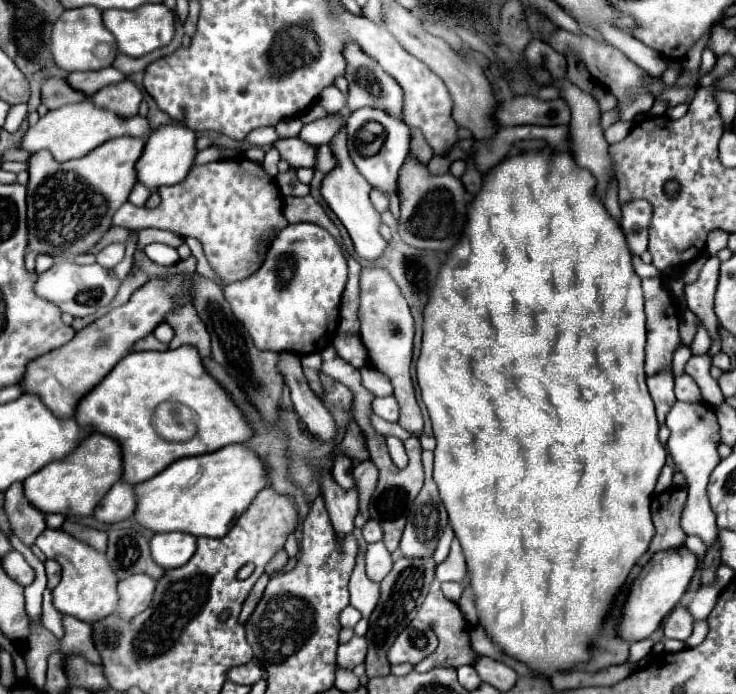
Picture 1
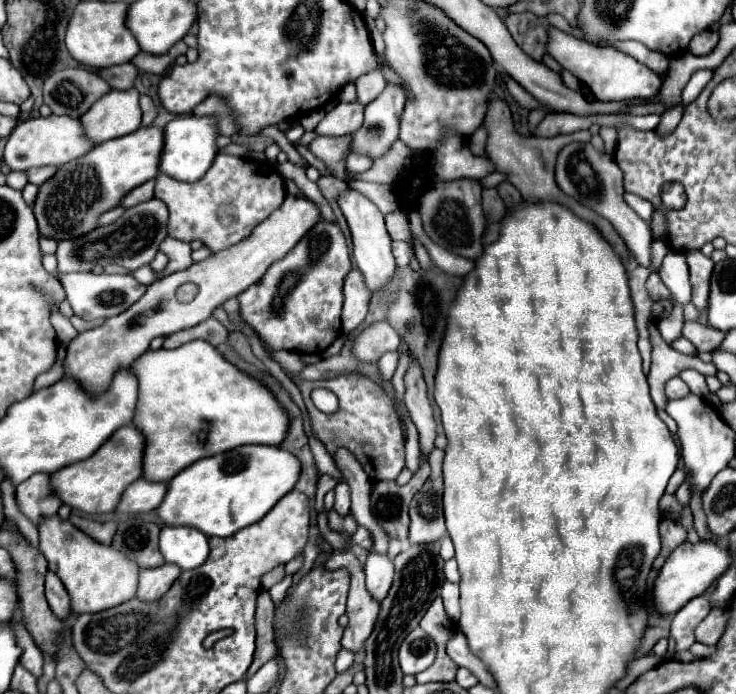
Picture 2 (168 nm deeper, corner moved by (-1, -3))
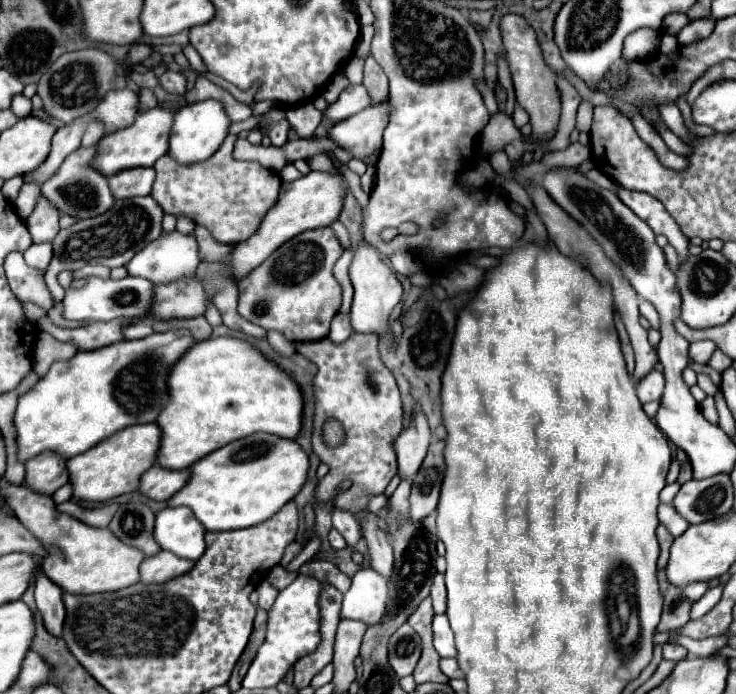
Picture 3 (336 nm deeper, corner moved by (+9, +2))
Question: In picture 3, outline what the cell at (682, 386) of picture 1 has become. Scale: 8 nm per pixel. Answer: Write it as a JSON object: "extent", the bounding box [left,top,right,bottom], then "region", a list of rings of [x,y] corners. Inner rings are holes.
{"extent":[636,372,666,404],"region":[[[650,372],[644,380],[640,380],[636,384],[638,388],[638,398],[642,404],[646,402],[652,402],[652,400],[660,400],[662,392],[664,392],[664,386],[666,386],[666,380],[664,380],[664,374],[662,372]]]}

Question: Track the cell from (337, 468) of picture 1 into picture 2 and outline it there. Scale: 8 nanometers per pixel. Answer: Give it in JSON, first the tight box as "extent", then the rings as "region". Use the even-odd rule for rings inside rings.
{"extent":[334,483,350,517],"region":[[[346,483],[336,485],[336,499],[334,499],[334,511],[342,517],[350,515],[350,487]]]}

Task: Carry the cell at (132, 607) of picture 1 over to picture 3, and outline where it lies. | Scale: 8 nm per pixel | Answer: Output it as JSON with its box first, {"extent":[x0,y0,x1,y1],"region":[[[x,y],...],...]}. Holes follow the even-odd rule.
{"extent":[140,550,194,584],"region":[[[162,550],[156,556],[150,556],[140,564],[140,582],[142,584],[164,584],[170,578],[188,572],[192,564],[194,562],[178,558],[172,552]]]}

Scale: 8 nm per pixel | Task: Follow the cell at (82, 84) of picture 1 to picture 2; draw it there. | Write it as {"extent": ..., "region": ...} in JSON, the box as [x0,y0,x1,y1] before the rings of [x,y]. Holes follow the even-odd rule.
{"extent":[100,63,138,89],"region":[[[122,63],[112,65],[106,69],[100,69],[100,75],[110,83],[112,89],[130,89],[134,87],[134,79],[138,77],[138,67],[134,63]]]}

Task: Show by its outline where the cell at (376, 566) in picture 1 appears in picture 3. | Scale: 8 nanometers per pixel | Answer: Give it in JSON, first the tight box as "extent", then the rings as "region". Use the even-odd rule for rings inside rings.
{"extent":[342,566,386,624],"region":[[[362,566],[354,578],[350,590],[344,594],[342,618],[362,620],[366,624],[378,624],[386,608],[386,580],[370,566]]]}

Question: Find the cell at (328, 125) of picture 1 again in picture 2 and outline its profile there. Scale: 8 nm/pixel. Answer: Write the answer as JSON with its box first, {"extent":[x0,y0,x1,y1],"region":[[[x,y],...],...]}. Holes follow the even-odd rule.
{"extent":[314,101,364,137],"region":[[[358,101],[352,103],[338,103],[326,117],[318,123],[314,129],[318,135],[328,135],[328,137],[342,137],[342,135],[352,135],[358,125],[362,125],[364,117],[364,107]]]}

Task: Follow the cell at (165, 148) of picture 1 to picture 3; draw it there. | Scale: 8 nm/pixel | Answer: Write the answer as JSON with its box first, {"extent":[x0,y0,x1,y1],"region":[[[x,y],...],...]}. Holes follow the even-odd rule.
{"extent":[168,100,230,164],"region":[[[204,100],[196,104],[182,106],[174,112],[174,124],[170,132],[170,148],[168,156],[174,158],[178,164],[198,164],[208,160],[216,148],[220,148],[222,140],[226,138],[230,120],[218,100]]]}

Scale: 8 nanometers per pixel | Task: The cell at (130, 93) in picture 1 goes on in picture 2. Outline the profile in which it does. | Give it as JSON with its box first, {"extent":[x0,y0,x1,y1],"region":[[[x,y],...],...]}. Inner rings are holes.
{"extent":[80,87,140,145],"region":[[[132,87],[126,91],[110,91],[100,101],[96,101],[90,111],[86,111],[80,121],[86,129],[86,137],[94,141],[96,145],[124,137],[140,127],[140,105],[138,105],[140,93]]]}

